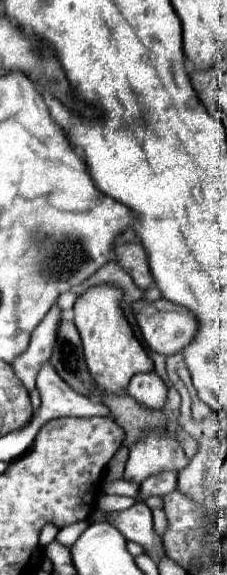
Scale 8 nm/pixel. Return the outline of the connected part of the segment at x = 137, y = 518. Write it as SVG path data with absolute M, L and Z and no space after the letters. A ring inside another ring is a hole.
M135 502L129 510L123 512L111 512L107 522L117 526L126 540L139 542L147 554L163 552L163 542L159 542L159 536L157 544L153 544L153 516L143 502Z

